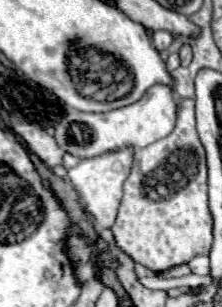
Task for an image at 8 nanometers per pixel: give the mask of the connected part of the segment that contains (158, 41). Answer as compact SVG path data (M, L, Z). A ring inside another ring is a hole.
M155 31L153 33L153 47L161 53L161 51L165 51L169 45L171 45L171 41L173 41L173 35L169 33L169 31Z

